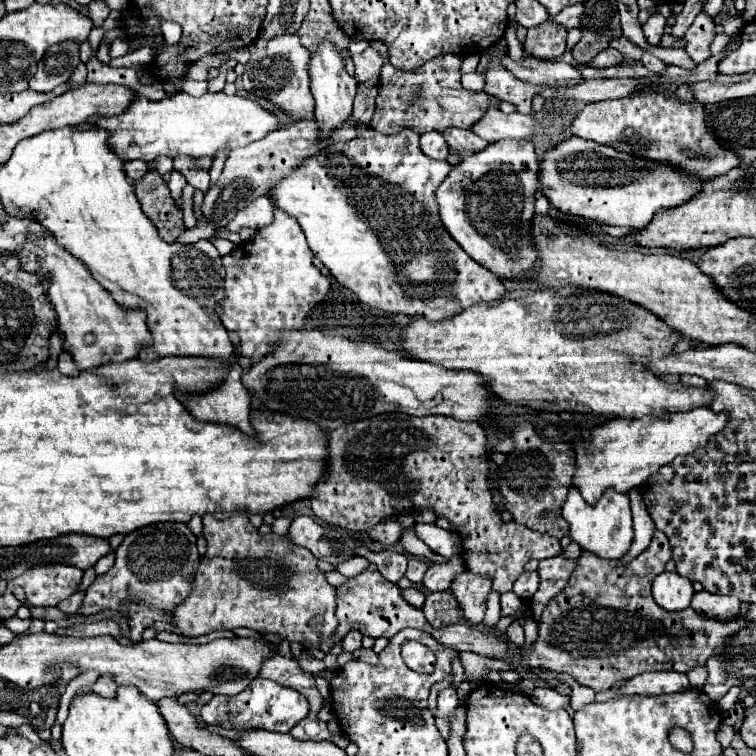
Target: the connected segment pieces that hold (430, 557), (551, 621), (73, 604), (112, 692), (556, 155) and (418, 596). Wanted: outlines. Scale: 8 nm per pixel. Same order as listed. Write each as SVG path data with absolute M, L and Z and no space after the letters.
M411 531L411 533L405 533L405 535L401 537L401 545L403 545L403 549L405 549L407 553L411 553L411 555L415 555L415 557L423 557L423 559L427 559L427 561L431 561L431 563L442 564L449 560L441 555L437 555L437 553L433 553L427 545L423 545L423 543L415 537L413 531Z
M655 531L651 545L629 565L617 565L619 561L599 559L583 551L579 567L573 571L563 593L545 607L539 637L531 655L521 657L521 665L567 673L595 693L607 691L617 681L645 671L687 673L697 665L705 665L713 651L721 651L725 641L749 623L743 619L721 623L705 619L693 609L671 613L659 607L651 595L651 581L665 571L669 559L671 545L661 531Z
M75 591L71 597L67 597L67 599L65 599L63 603L59 603L57 607L59 607L63 613L67 613L67 615L73 615L73 613L77 613L77 609L81 607L83 595L85 595L85 593L81 593L81 591Z
M101 675L95 681L95 693L101 697L115 697L117 695L117 683L111 679L111 675Z
M565 137L551 145L539 165L539 189L555 209L603 225L629 229L647 227L657 211L689 201L699 193L701 185L703 181L679 175L671 165L619 153L613 147L579 137Z
M411 587L411 589L405 589L405 591L403 591L403 597L405 597L405 601L407 601L409 605L413 605L413 607L417 607L417 609L421 609L421 607L423 607L425 595L423 595L421 591L417 591L415 587Z

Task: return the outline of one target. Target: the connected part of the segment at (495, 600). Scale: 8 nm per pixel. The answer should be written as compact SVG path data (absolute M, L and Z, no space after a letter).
M491 591L489 599L487 599L487 613L485 613L485 621L483 621L483 625L485 625L487 629L493 629L493 627L497 625L499 617L501 617L501 607L499 607L499 595L497 595L495 591Z

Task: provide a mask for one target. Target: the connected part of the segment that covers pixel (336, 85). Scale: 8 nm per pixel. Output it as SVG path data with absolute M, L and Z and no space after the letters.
M323 41L317 53L311 57L309 71L311 71L311 91L315 97L315 121L319 123L319 131L321 131L319 135L327 135L327 131L335 131L335 127L341 127L349 119L353 99L357 93L357 83L345 71L341 51L329 41Z

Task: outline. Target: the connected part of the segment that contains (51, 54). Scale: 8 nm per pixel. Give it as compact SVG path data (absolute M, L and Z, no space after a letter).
M59 43L49 47L39 61L37 73L29 81L29 87L39 93L49 93L57 85L65 83L79 65L79 43Z

